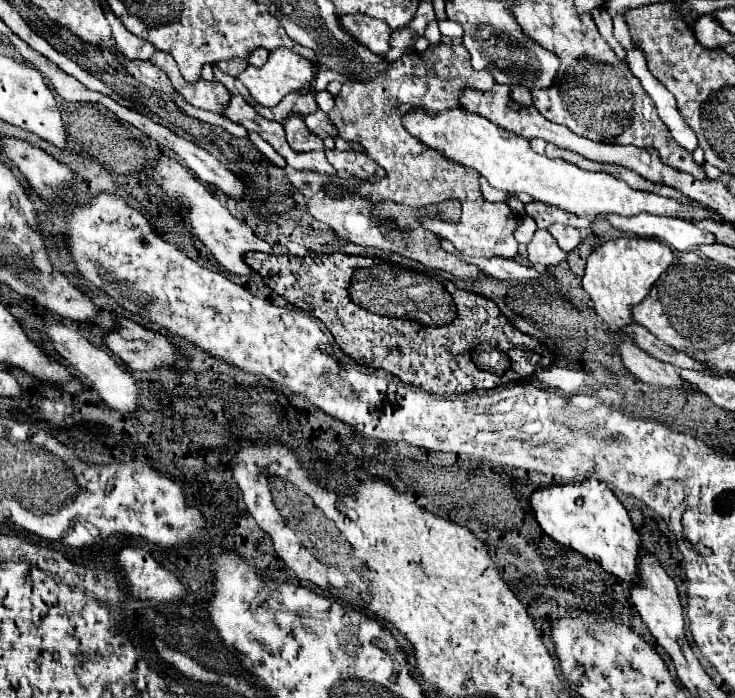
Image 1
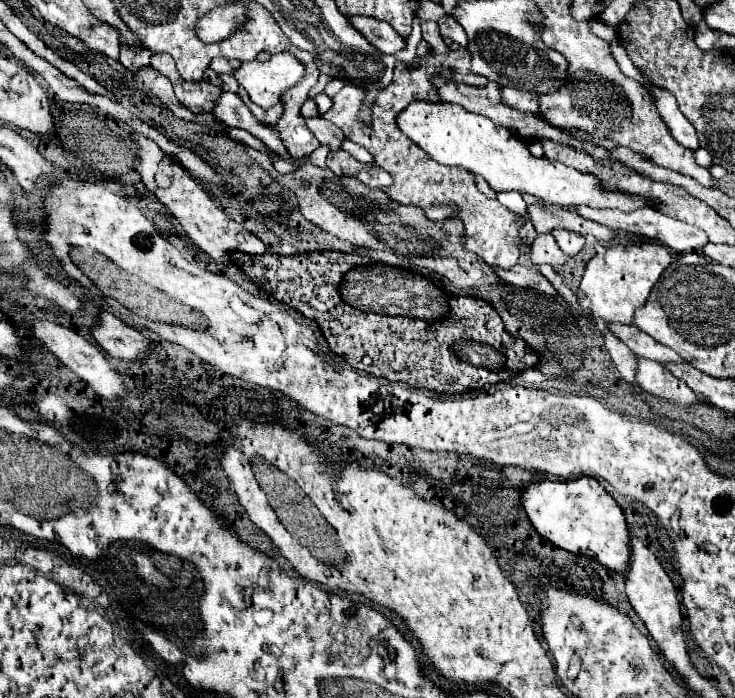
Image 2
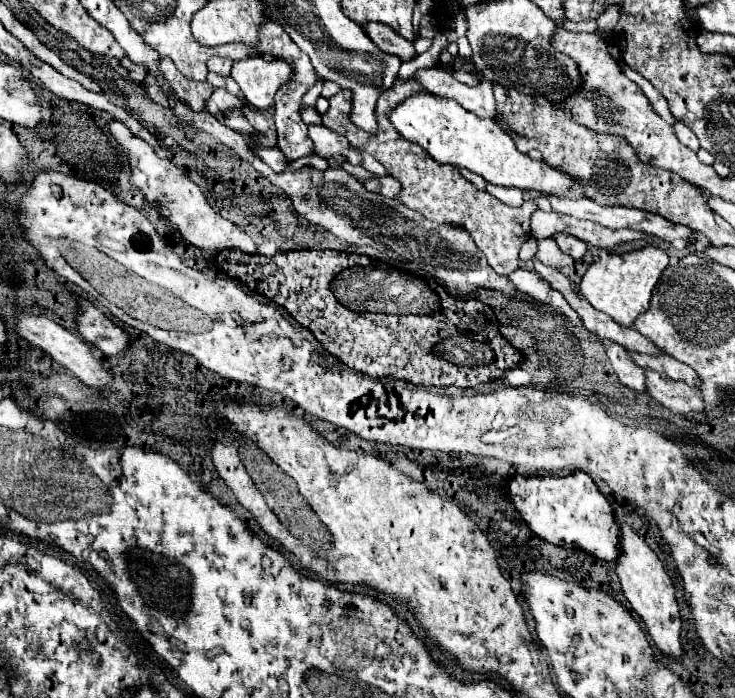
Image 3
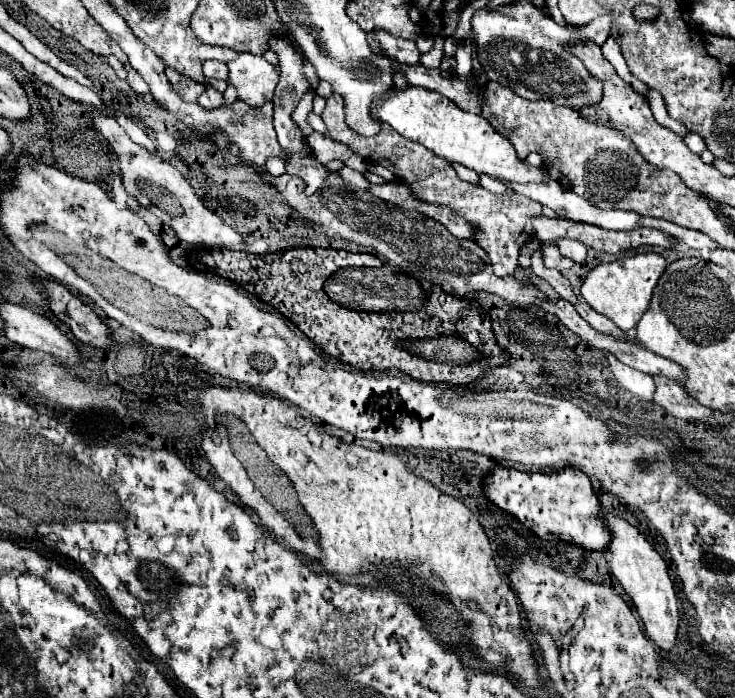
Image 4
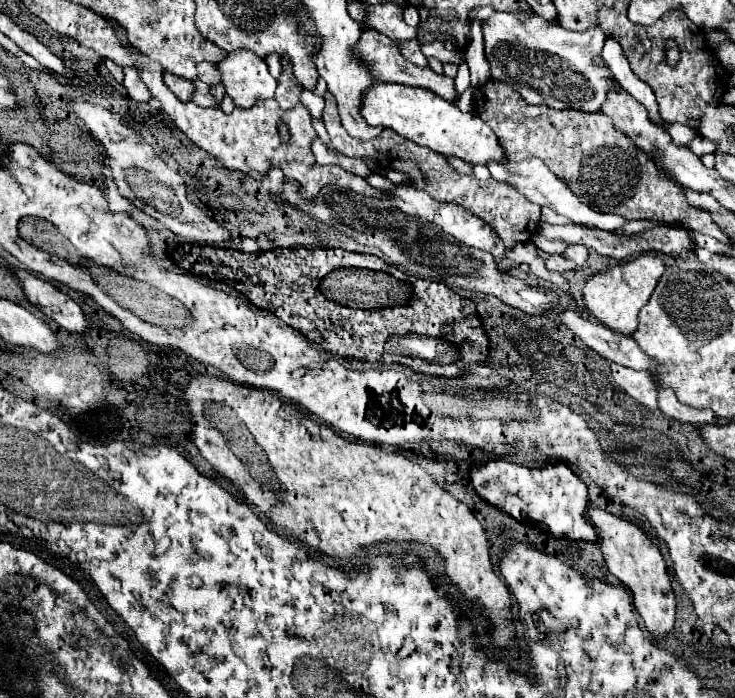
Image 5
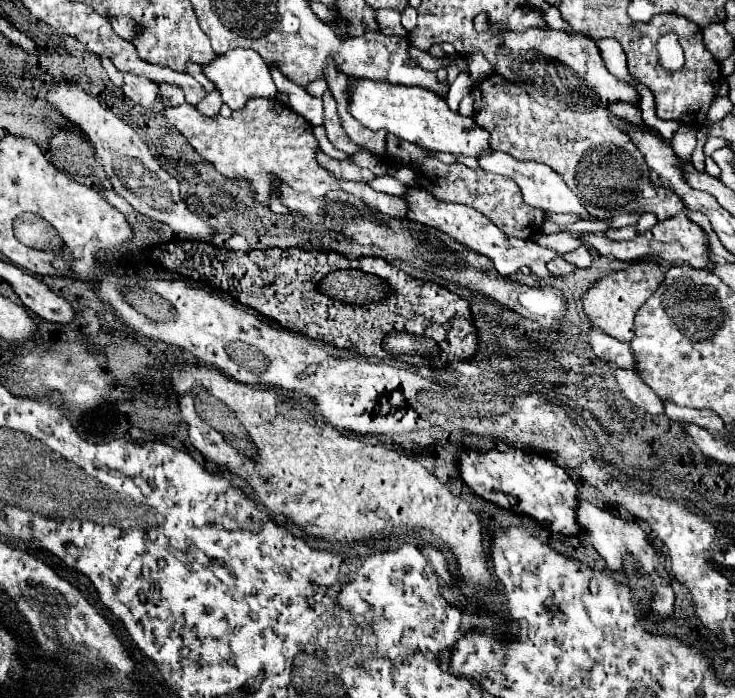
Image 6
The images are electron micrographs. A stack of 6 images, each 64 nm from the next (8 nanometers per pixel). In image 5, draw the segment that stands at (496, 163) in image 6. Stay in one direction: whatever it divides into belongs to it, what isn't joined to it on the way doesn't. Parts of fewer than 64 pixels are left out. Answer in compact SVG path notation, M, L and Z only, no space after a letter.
M508 158L500 160L500 162L494 162L492 164L486 164L486 168L490 170L490 174L498 180L498 182L508 182L512 184L518 192L522 192L526 196L526 200L538 204L538 206L548 206L552 208L554 212L562 214L562 216L568 216L572 222L576 224L588 224L588 226L596 226L600 230L616 230L620 226L624 226L624 218L618 216L618 214L602 214L602 212L594 212L592 208L588 208L586 204L582 204L578 200L578 196L568 188L568 184L564 184L564 180L560 180L558 176L554 176L554 172L540 160L540 158L528 158L528 160L522 160L522 162L512 162Z

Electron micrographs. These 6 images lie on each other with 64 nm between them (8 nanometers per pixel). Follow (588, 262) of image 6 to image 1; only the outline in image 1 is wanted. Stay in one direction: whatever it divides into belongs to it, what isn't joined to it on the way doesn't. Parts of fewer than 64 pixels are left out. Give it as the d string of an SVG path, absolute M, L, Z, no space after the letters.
M554 224L552 228L548 228L548 232L556 238L558 246L560 246L564 252L572 252L572 250L578 248L578 244L582 242L582 234L580 234L580 230L570 228L570 226Z

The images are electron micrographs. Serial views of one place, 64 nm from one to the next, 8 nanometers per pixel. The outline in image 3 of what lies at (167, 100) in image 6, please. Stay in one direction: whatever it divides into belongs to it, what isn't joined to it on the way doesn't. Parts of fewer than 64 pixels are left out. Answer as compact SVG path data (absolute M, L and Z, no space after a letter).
M168 58L160 60L160 68L162 68L166 80L172 84L172 90L174 90L176 98L180 102L188 104L194 112L202 112L204 110L204 102L212 94L214 86L210 82L192 82L192 80L188 80L184 74L180 74L174 68L172 60L168 60Z

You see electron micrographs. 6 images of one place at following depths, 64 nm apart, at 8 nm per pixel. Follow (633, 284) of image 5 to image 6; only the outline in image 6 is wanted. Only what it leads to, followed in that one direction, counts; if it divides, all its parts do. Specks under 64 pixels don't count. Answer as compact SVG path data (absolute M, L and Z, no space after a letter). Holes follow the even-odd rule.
M678 212L676 216L668 220L660 220L652 230L628 242L614 242L602 234L584 234L584 244L590 248L596 248L602 256L614 256L616 260L626 260L626 262L638 262L644 258L660 258L660 260L666 260L668 264L682 262L692 268L710 268L708 236L698 224L688 220L686 212ZM640 262L632 264L628 270L618 270L602 280L594 282L592 288L586 292L582 298L582 308L588 318L588 322L602 330L604 334L620 340L620 342L630 342L634 336L634 316L636 312L646 304L646 300L656 292L656 288L662 284L664 274L662 270L652 264L652 262Z

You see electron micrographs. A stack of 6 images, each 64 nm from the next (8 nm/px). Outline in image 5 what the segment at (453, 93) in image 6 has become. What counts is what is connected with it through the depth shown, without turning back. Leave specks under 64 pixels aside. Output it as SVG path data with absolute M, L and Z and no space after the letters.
M460 64L458 76L456 76L456 92L462 94L468 86L470 86L470 70L468 70L468 64Z

